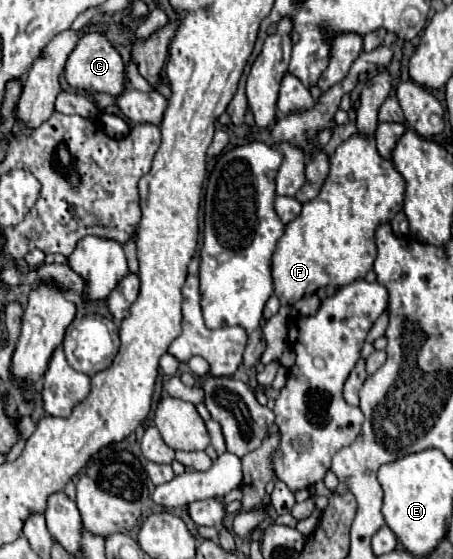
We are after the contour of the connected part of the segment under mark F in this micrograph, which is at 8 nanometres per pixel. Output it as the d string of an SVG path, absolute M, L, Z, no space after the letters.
M352 135L330 159L330 173L320 193L302 205L298 219L286 225L272 257L274 293L280 303L296 303L318 287L344 287L372 269L376 259L376 227L390 223L402 211L406 181L394 165L382 159L372 137Z

